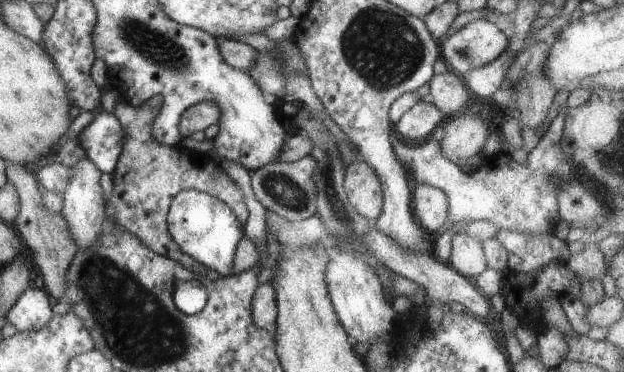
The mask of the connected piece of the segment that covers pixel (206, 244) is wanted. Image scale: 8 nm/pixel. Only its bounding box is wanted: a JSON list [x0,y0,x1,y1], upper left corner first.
[166,191,244,277]

